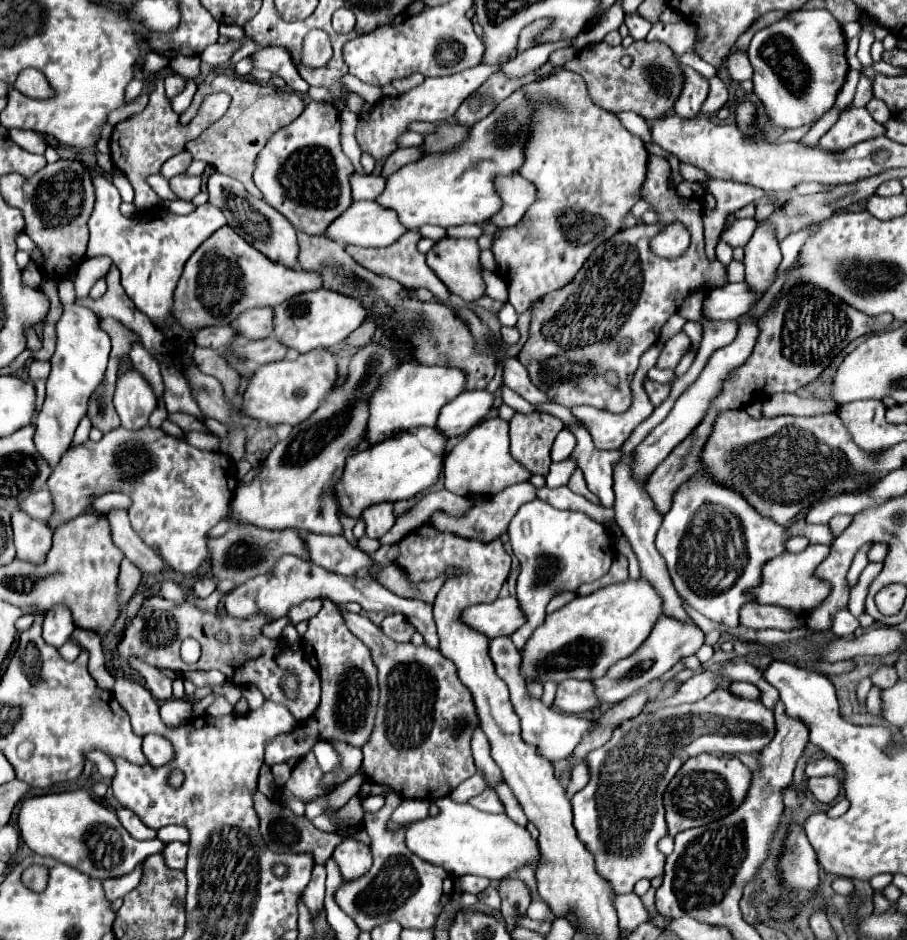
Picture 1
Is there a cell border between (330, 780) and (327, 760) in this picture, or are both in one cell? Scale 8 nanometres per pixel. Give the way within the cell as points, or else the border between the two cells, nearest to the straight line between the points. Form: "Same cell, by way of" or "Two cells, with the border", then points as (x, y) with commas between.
Two cells, with the border (323, 774), (335, 773), (339, 769), (339, 756), (337, 756), (336, 751), (332, 749), (330, 742)

